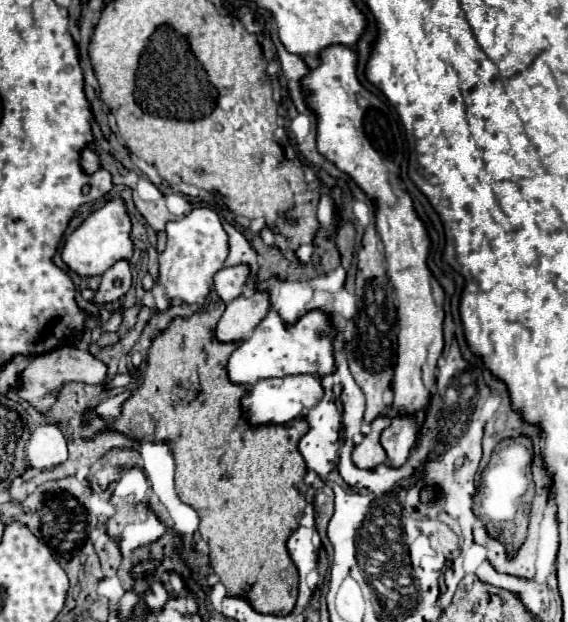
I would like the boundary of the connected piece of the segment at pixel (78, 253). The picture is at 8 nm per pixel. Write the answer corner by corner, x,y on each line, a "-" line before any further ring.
111,200
103,208
95,210
89,218
85,218
83,224
67,236
61,258
69,266
69,270
73,270
77,276
85,278
101,276
115,262
131,260
133,242
129,234
131,234
131,220
127,216
123,200

